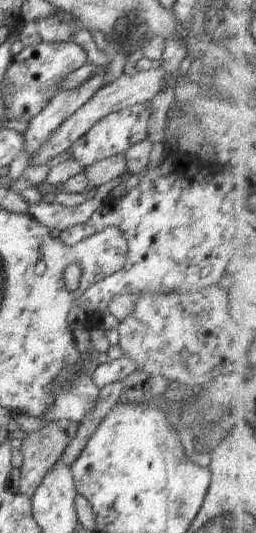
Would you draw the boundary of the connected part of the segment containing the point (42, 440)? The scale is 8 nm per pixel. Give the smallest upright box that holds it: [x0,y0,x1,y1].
[19,420,67,497]

